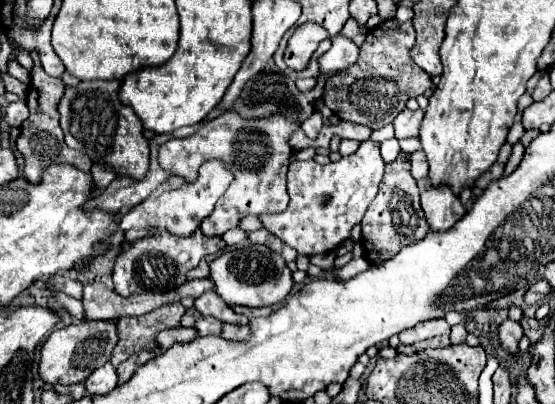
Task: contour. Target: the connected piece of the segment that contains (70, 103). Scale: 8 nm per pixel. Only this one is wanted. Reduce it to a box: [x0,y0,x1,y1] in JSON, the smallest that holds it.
[58,80,148,180]

